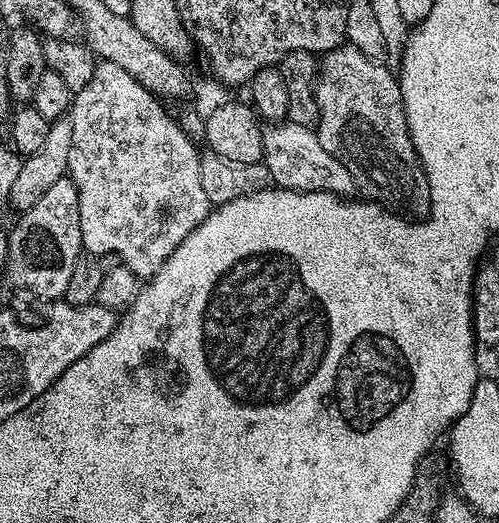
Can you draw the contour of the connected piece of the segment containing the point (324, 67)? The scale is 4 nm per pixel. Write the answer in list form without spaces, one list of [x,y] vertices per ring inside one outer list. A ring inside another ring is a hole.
[[[348,42],[324,53],[319,60],[319,71],[315,81],[319,106],[315,131],[323,150],[327,150],[331,158],[343,162],[347,174],[351,174],[356,191],[362,197],[406,218],[424,218],[429,214],[427,174],[411,142],[398,77],[394,73],[392,76],[388,70],[390,71],[384,63],[372,60]]]

